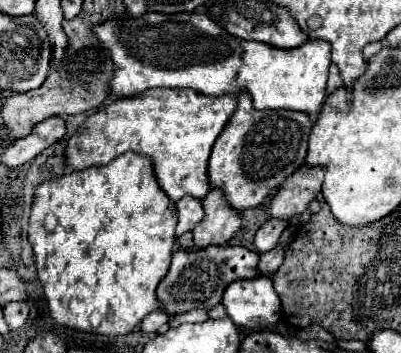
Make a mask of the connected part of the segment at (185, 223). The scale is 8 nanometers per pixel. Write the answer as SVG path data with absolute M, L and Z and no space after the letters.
M183 196L181 200L177 200L177 210L179 210L177 236L181 236L183 232L193 230L201 222L201 218L205 216L201 200L197 200L193 196Z

